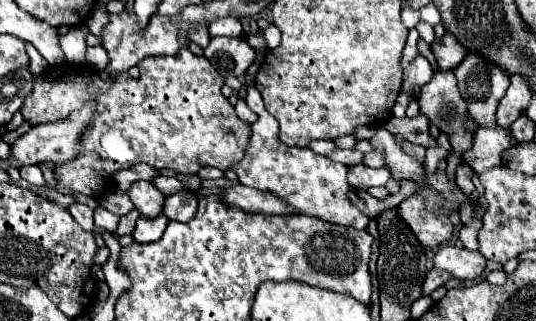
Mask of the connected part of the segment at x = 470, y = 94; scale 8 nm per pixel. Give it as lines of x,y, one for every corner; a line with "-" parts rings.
469,53
455,69
455,77
473,121
479,127
493,127
497,123
497,105
509,87
509,73
487,59

